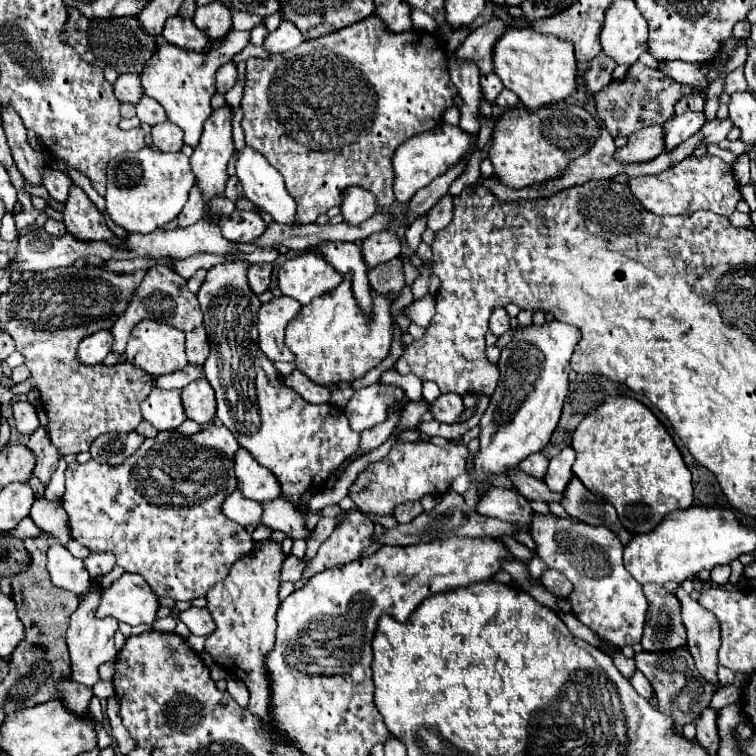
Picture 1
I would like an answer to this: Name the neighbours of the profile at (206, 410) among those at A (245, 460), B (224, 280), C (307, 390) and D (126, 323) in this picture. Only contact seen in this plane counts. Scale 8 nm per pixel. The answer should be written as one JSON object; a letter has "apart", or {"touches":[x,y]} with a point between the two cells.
{"A":"apart","B":{"touches":[214,393]},"C":"apart","D":"apart"}

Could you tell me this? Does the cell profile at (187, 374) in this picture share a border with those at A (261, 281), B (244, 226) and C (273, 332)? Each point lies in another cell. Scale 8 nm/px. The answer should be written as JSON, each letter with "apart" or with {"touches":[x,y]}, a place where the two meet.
{"A":"apart","B":"apart","C":"apart"}

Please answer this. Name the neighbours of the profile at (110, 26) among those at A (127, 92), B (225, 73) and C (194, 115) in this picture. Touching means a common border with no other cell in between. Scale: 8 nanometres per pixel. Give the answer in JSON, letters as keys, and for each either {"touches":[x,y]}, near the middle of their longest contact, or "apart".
{"A":{"touches":[130,73]},"B":"apart","C":{"touches":[150,59]}}

